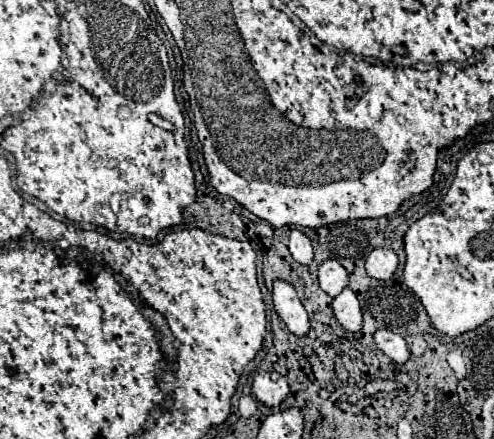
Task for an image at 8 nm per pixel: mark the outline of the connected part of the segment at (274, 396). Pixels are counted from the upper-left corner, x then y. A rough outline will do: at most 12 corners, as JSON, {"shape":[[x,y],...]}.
{"shape":[[261,371],[253,393],[267,407],[289,395],[289,383],[277,371]]}

